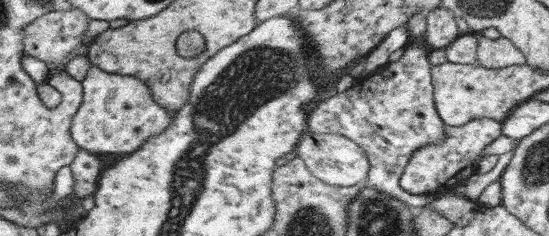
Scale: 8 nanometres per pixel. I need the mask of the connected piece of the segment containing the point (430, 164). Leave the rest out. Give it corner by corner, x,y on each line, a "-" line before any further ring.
487,117
472,120
459,127
444,126
444,138
441,142
418,146
411,153
411,158
399,177
399,186
410,195
444,191
471,176
484,147
499,136
500,124

